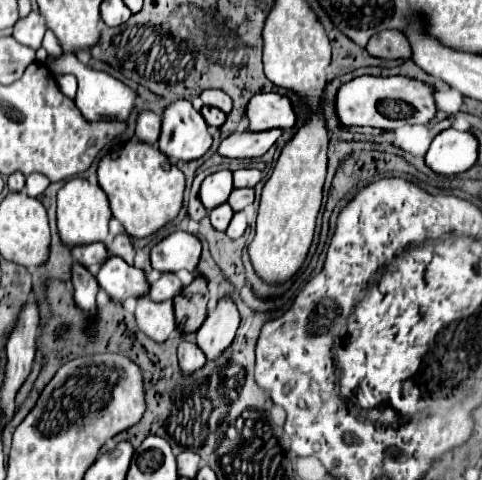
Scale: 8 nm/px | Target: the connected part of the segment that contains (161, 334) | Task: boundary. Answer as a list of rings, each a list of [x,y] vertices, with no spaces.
[[[141,297],[137,299],[135,317],[137,317],[137,327],[157,343],[165,341],[177,327],[175,313],[173,313],[173,301],[155,303],[149,297]]]

